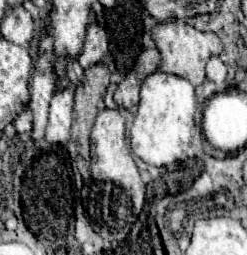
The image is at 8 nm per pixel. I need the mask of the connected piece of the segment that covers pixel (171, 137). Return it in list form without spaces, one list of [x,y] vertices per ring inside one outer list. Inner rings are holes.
[[[159,70],[155,74],[149,74],[143,80],[139,110],[131,128],[133,152],[151,166],[167,166],[179,160],[191,142],[191,132],[195,126],[195,106],[195,88],[191,82]]]

